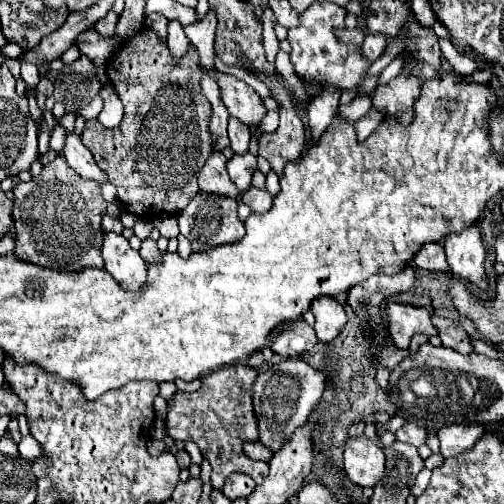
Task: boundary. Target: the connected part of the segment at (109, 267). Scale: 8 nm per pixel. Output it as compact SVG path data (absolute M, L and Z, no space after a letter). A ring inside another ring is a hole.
M104 233L104 245L102 245L102 257L106 261L106 271L122 283L128 291L138 291L146 285L146 273L148 265L140 257L138 251L134 251L122 235L116 233Z

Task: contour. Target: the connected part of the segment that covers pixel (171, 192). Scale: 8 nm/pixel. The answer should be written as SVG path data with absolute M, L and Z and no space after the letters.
M142 27L110 57L106 73L124 101L124 119L114 129L100 127L96 119L88 121L80 135L82 143L114 183L116 197L128 213L138 217L180 213L198 193L198 173L212 153L208 131L212 109L200 89L202 69L196 47L190 45L188 53L176 59L150 27Z

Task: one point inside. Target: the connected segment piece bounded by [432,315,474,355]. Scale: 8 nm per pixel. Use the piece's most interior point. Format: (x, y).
(452, 335)

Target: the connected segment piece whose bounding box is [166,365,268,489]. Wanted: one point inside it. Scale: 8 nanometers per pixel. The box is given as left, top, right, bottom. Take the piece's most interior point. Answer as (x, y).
(218, 417)

